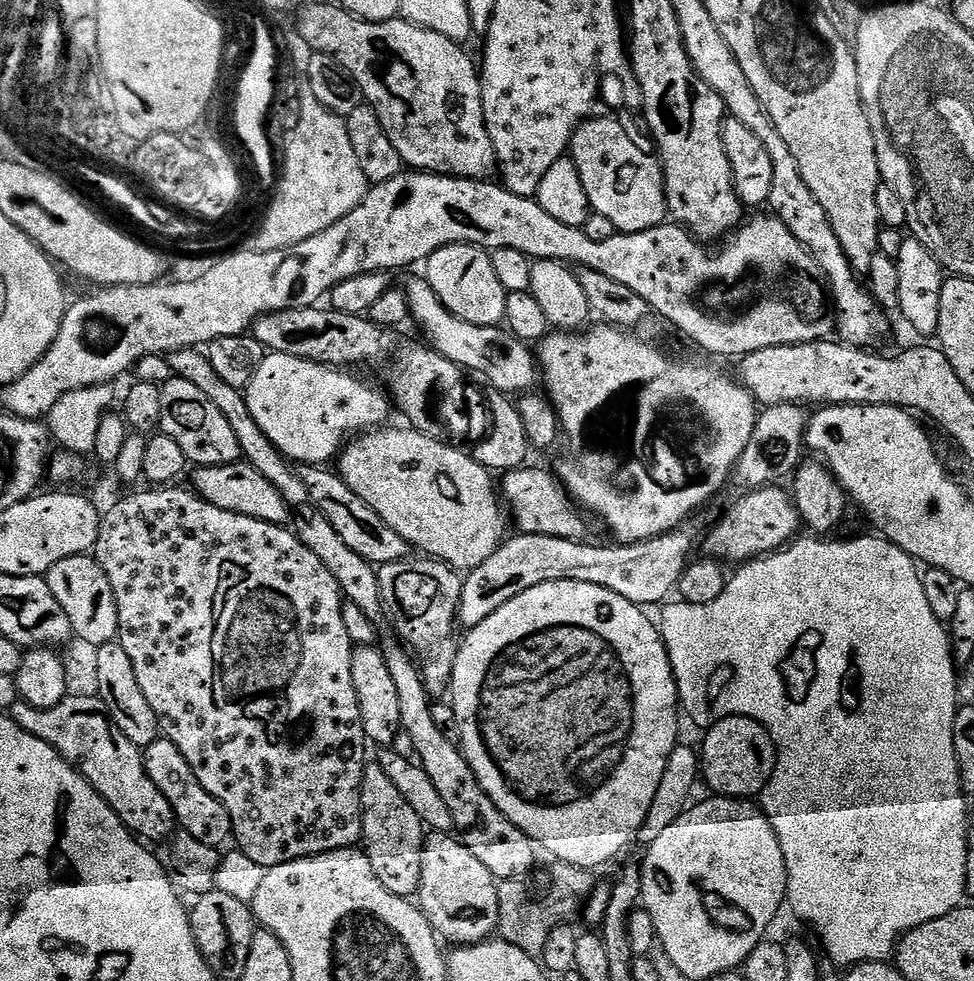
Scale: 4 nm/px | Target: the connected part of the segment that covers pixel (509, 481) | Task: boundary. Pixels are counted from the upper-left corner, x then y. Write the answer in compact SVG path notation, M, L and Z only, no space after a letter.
M516 466L513 467L511 470L505 471L503 473L504 476L504 488L502 484L502 500L503 503L506 505L507 511L508 508L510 511L512 511L512 520L514 523L516 523L515 531L517 533L523 534L525 536L557 536L558 538L566 538L567 540L578 540L583 541L585 539L584 536L588 532L588 524L586 521L584 521L585 513L581 511L579 507L573 501L570 499L567 492L564 491L559 479L551 471L548 472L544 468L520 468L524 466Z

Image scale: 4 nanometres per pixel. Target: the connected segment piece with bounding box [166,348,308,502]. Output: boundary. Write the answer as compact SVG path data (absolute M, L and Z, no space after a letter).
M182 348L179 351L167 353L166 359L175 375L181 376L186 382L194 382L194 386L198 386L198 390L202 390L202 394L206 394L206 398L210 398L210 402L214 402L214 406L218 406L218 410L222 410L222 418L226 418L226 422L230 422L230 430L234 430L234 434L238 434L241 457L247 463L255 466L279 490L284 500L289 502L307 501L308 491L299 471L293 467L288 457L278 451L274 442L270 442L270 438L266 438L266 434L262 434L262 426L258 426L258 422L254 422L254 414L250 414L247 395L241 389L222 382L222 378L218 378L218 373L214 371L214 366L210 366L208 357L203 351L196 348Z

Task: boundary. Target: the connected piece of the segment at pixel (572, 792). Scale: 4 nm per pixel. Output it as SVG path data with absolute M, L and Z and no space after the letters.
M554 580L550 582L542 582L536 586L530 586L528 590L522 590L520 594L514 598L510 598L498 610L494 610L494 614L490 614L488 618L483 620L476 628L471 629L467 633L468 636L459 645L456 654L456 665L452 671L452 686L450 689L450 703L457 718L458 730L458 747L464 753L466 762L470 766L470 770L474 770L474 774L478 778L478 782L482 786L482 790L486 790L486 794L494 802L494 806L498 806L498 810L502 810L502 814L506 814L506 818L510 822L514 822L514 826L518 826L518 830L522 830L534 841L541 849L544 848L549 852L550 857L555 858L562 863L572 864L574 867L599 869L599 864L608 864L628 843L636 840L636 832L642 826L642 822L646 818L647 811L650 810L650 804L657 793L658 782L662 779L662 773L666 769L667 759L671 752L678 745L676 735L680 732L681 713L678 711L678 697L676 694L676 679L672 673L672 663L668 657L668 651L664 645L664 639L660 636L659 627L655 623L648 621L648 616L643 607L639 604L631 604L626 602L626 598L622 598L618 594L614 594L614 590L606 590L602 586L596 586L590 582L578 582L574 580Z

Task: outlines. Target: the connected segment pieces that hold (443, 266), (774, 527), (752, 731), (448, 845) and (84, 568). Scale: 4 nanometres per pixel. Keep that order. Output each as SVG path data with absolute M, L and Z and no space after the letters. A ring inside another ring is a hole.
M446 244L428 256L423 268L429 286L446 310L474 326L495 328L504 324L508 293L498 282L491 255L485 249L474 244Z
M780 486L757 488L743 493L744 496L712 528L711 555L725 556L735 562L747 562L758 556L766 556L789 543L801 531L800 515L792 497ZM796 532L796 533L795 533Z
M727 716L703 733L702 780L720 798L756 798L767 786L776 765L776 747L767 730L745 716Z
M429 831L424 837L418 906L431 926L451 945L480 944L496 931L499 920L498 882L482 861L452 832Z
M91 555L62 558L46 574L46 579L58 606L66 610L75 639L84 639L94 645L111 644L118 636L118 606L114 602L114 590L110 590L110 578L100 563Z

